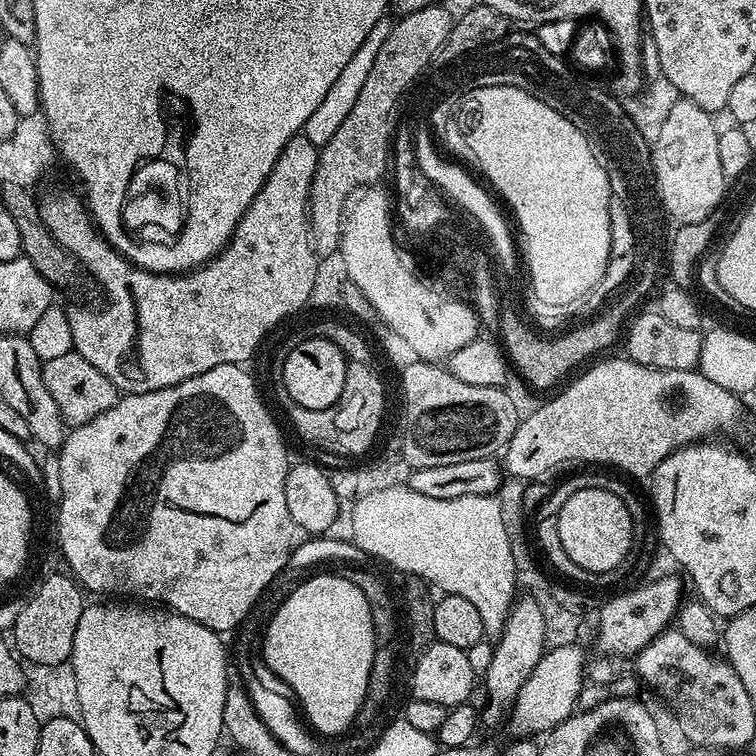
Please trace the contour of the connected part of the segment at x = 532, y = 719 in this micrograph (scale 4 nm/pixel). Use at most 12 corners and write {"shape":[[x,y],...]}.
{"shape":[[549,648],[510,705],[513,737],[536,738],[577,711],[586,668]]}

